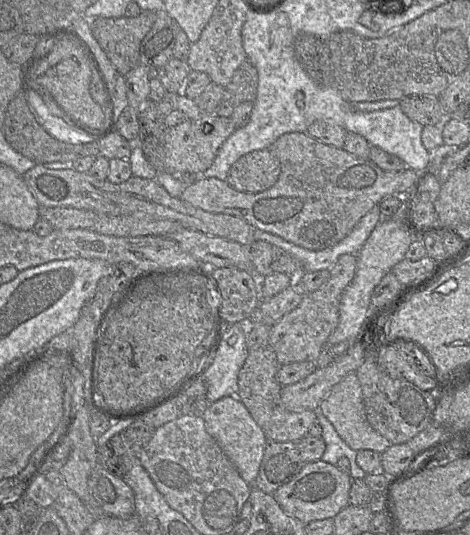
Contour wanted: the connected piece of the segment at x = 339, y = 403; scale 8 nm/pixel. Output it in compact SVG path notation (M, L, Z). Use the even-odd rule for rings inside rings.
M356 372L347 374L335 384L320 402L318 410L331 422L338 435L353 450L385 451L391 443L376 432L368 423L362 399L361 385Z

